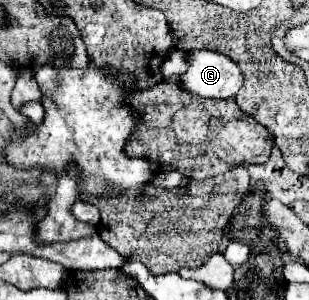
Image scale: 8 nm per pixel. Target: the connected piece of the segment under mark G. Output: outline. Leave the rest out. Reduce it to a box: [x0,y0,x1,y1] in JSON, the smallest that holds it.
[180,50,244,98]

